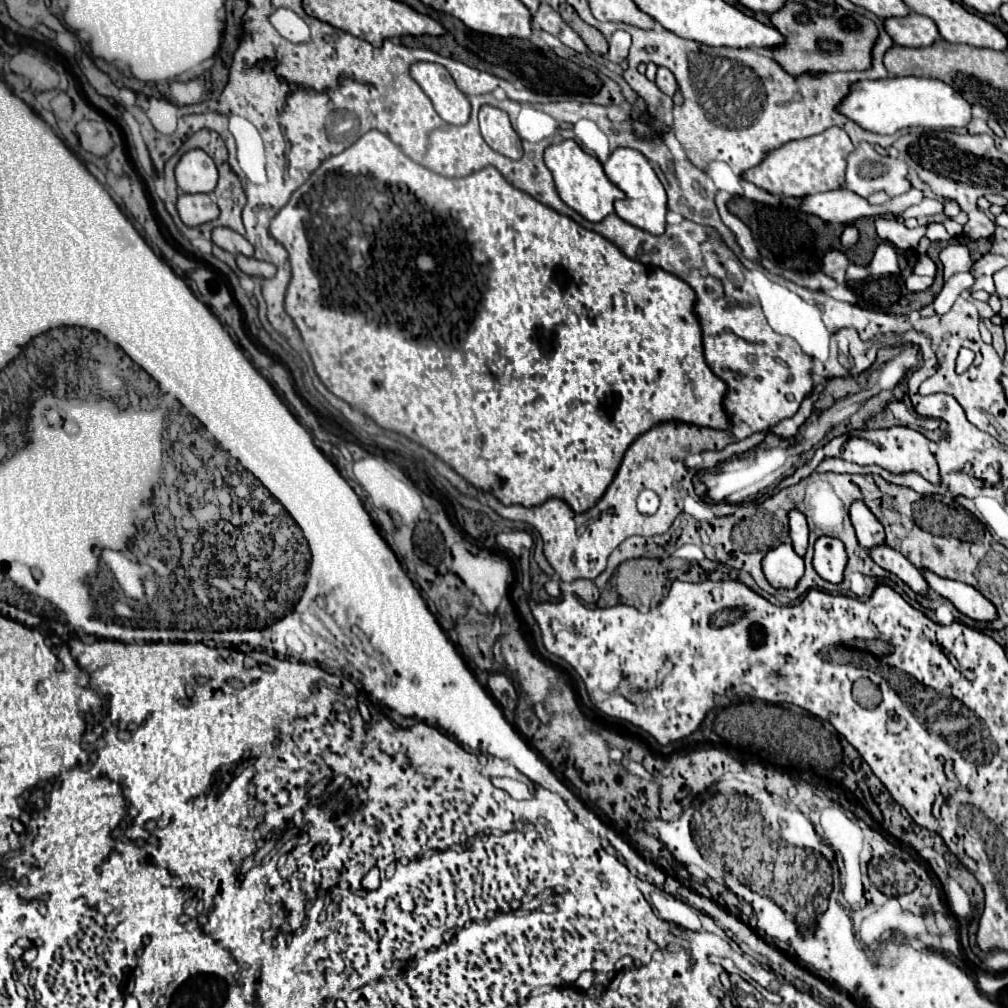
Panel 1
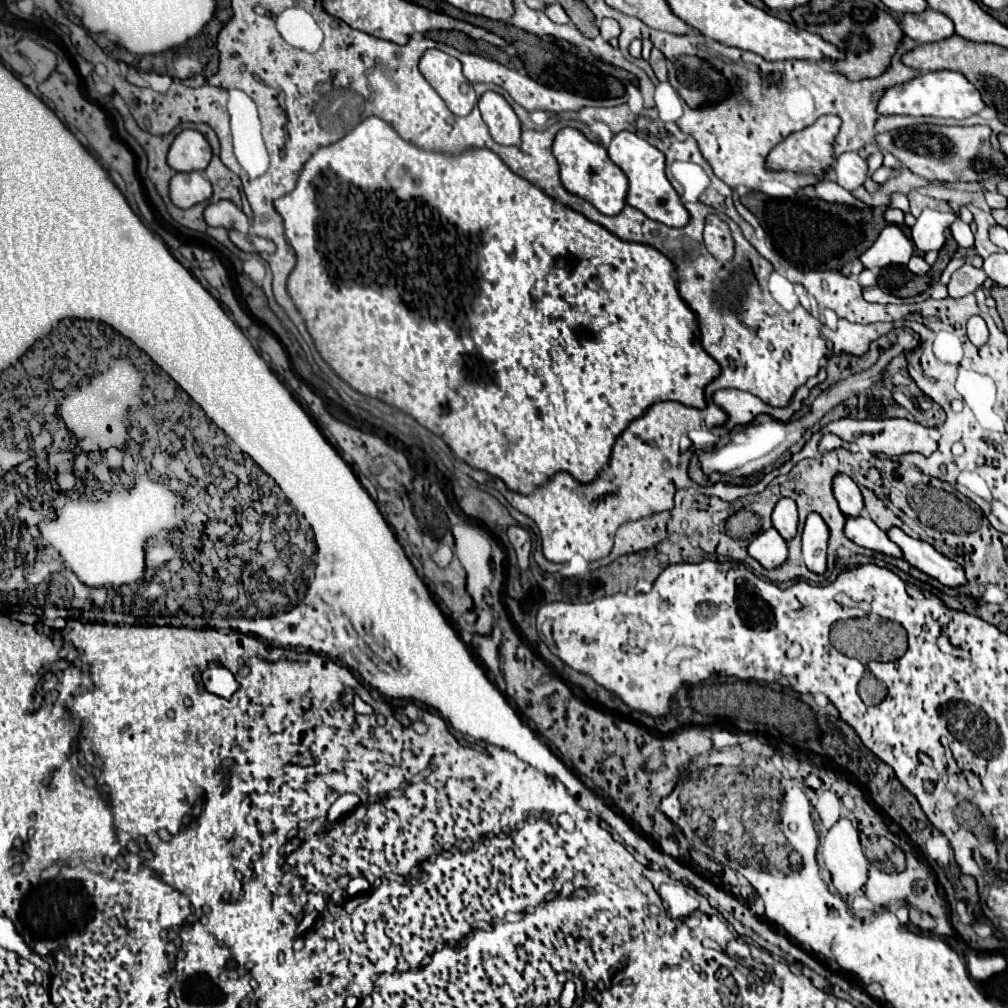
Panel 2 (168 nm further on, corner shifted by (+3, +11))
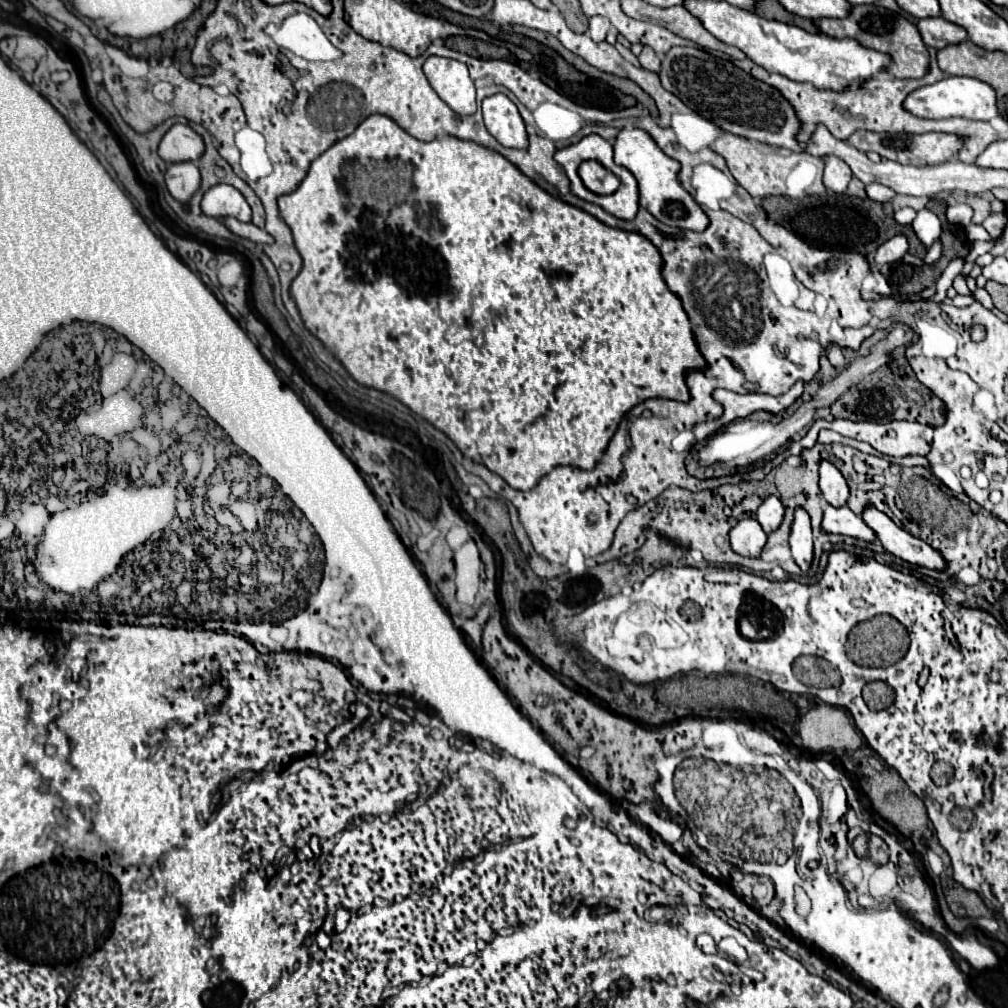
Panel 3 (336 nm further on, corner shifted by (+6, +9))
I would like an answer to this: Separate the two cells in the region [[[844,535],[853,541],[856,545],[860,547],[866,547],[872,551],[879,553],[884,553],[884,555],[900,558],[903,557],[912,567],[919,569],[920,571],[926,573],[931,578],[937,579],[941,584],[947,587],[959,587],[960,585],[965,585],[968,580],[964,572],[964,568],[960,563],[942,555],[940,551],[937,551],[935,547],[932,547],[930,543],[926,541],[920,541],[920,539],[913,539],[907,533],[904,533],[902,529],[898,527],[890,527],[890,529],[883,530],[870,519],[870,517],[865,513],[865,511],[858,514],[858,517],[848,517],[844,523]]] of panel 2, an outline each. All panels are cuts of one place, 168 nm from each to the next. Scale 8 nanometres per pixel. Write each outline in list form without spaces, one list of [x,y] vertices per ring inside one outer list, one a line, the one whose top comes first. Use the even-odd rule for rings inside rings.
[[[865,511],[858,517],[848,517],[844,523],[844,535],[860,547],[884,553],[884,555],[900,558],[901,550],[890,540],[885,530],[880,529]]]
[[[890,527],[885,532],[901,550],[901,557],[906,559],[912,567],[926,573],[931,578],[934,577],[947,587],[957,588],[968,582],[962,565],[942,555],[930,543],[913,539],[898,527]]]

